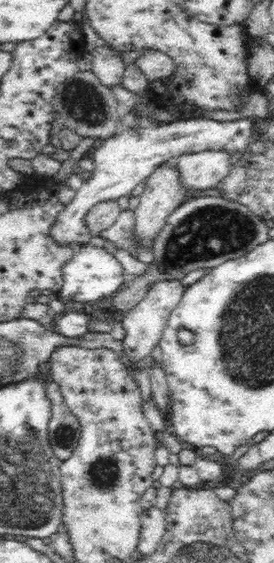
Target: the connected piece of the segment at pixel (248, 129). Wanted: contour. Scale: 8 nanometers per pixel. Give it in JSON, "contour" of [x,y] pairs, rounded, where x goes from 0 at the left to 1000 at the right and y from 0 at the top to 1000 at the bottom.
{"contour":[[[679,210],[573,224],[518,222],[482,226],[434,240],[361,250],[343,270],[343,306],[321,320],[303,321],[259,359],[237,362],[212,380],[204,394],[182,405],[182,421],[226,439],[314,437],[336,426],[332,410],[310,385],[336,366],[365,357],[431,353],[474,346],[482,336],[526,323],[529,316],[584,293],[617,284],[642,284],[661,274],[730,270],[734,266],[825,266],[891,270],[901,258],[938,245],[938,213],[883,210],[858,215],[785,215],[748,210]]]}

